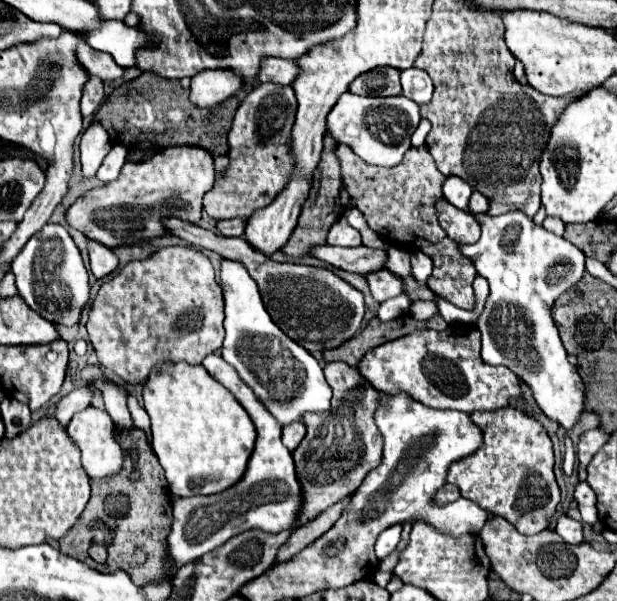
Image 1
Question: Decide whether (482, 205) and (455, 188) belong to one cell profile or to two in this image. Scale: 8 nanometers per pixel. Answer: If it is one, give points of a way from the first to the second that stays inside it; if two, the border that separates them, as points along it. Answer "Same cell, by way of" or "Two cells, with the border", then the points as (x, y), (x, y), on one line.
Two cells, with the border (472, 214), (471, 209), (469, 208), (469, 200), (470, 197), (473, 195), (473, 190)

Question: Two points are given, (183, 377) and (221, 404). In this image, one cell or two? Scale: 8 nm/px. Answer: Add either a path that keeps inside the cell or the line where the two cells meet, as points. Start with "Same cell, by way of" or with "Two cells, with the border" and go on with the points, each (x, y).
Same cell, by way of (204, 401)

